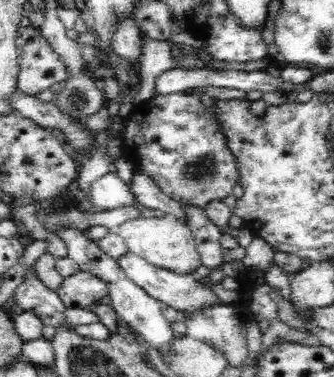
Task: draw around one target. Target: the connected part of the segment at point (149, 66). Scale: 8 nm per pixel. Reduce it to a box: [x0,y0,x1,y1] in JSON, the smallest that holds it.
[133,36,175,107]

